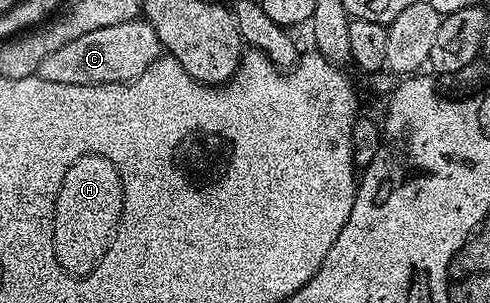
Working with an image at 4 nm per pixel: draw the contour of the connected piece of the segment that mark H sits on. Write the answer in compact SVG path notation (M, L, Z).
M88 154L63 176L61 187L53 199L53 260L64 273L83 278L103 260L123 212L123 180L121 173L98 154Z

